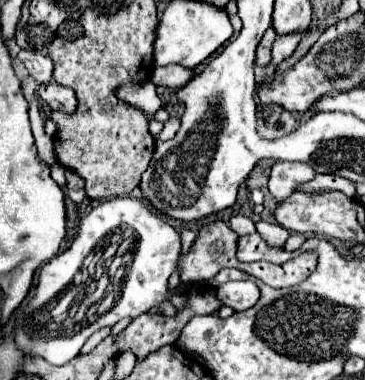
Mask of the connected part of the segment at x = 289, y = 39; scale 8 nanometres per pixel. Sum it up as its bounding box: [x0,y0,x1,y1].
[272,31,302,65]

